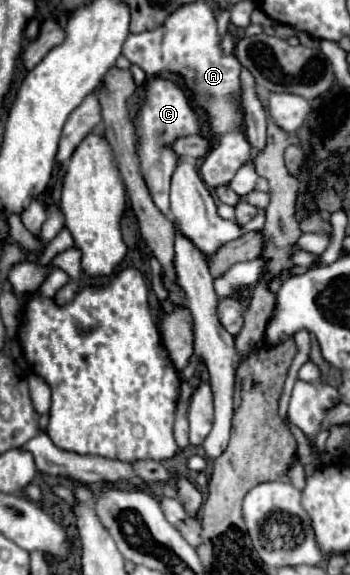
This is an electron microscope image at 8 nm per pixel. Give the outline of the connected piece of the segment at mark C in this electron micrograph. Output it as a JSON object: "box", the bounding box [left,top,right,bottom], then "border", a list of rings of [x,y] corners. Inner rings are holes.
{"box":[136,78,198,216],"border":[[[152,78],[144,86],[146,90],[146,102],[138,112],[138,122],[136,122],[136,134],[138,134],[138,154],[140,154],[140,170],[144,174],[144,180],[148,184],[148,190],[154,198],[154,204],[164,212],[164,216],[170,216],[170,176],[176,168],[178,156],[166,148],[168,142],[172,142],[178,136],[190,136],[198,132],[198,116],[196,110],[190,106],[186,94],[182,88],[178,88],[170,80],[162,78]]]}

